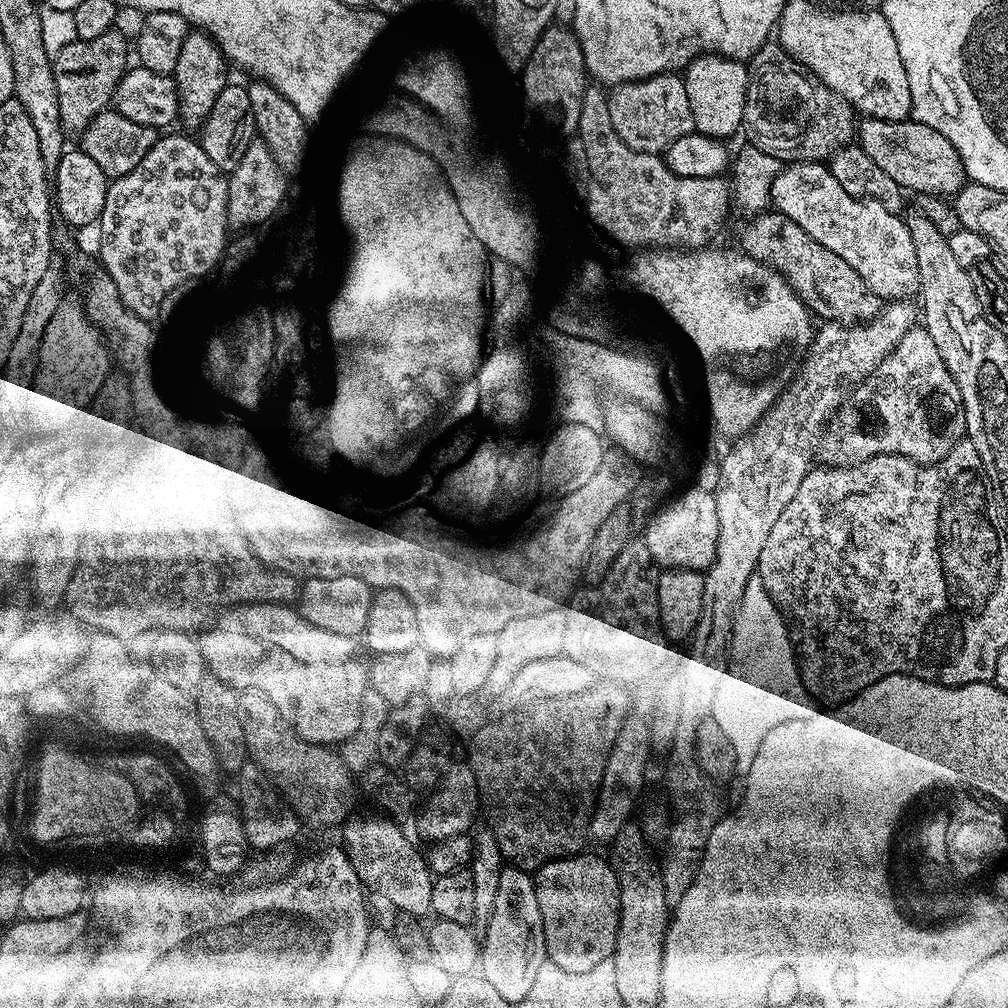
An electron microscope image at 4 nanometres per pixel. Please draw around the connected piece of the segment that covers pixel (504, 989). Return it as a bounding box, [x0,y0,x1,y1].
[478,866,547,1006]

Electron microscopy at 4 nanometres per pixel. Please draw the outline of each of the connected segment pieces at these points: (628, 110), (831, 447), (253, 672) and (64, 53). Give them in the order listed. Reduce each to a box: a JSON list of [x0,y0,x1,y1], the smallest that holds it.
[[610,74,696,154],[818,326,966,468],[199,603,370,745],[51,30,130,134]]

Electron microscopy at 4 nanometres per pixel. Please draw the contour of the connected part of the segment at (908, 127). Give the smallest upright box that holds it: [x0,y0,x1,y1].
[858,118,966,197]

